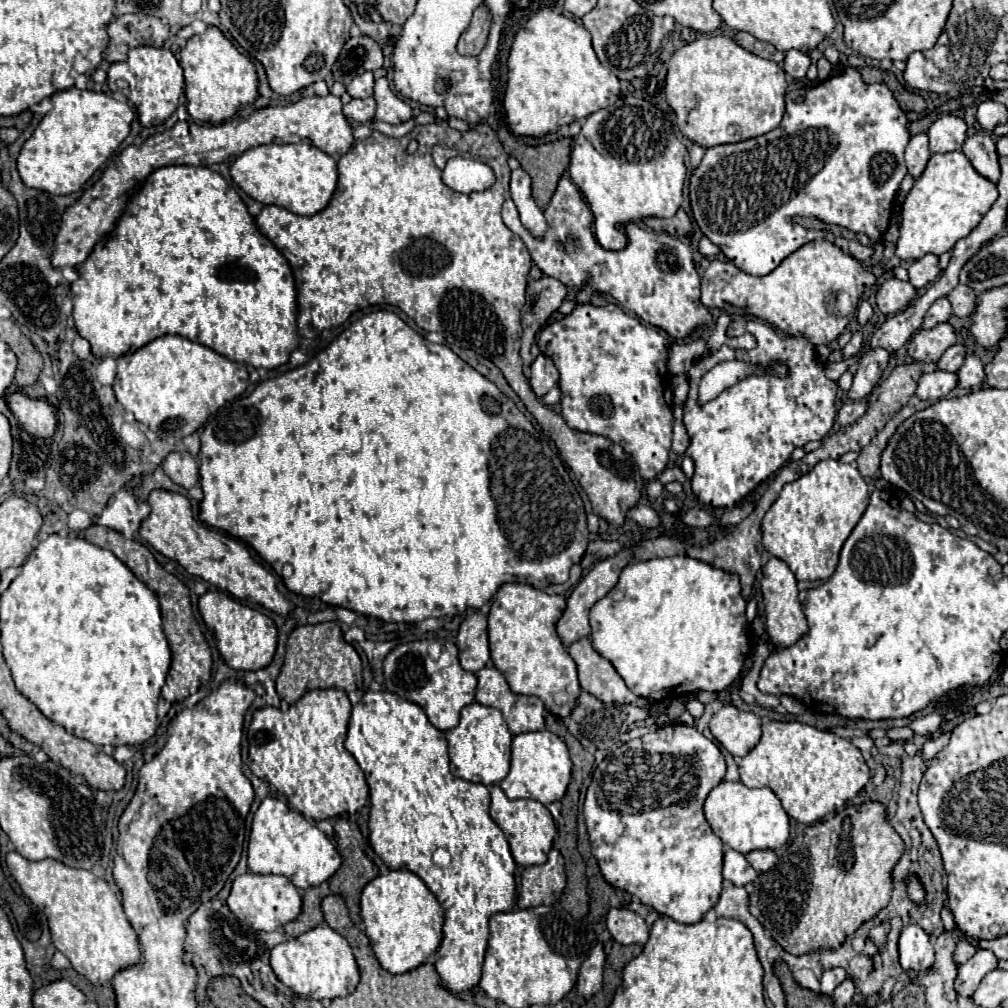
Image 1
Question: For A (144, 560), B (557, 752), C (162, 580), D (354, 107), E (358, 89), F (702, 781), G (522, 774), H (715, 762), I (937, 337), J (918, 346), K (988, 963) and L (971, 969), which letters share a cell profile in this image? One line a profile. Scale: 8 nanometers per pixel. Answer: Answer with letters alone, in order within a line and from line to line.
A C
B G
D
E
F H
I J
K L

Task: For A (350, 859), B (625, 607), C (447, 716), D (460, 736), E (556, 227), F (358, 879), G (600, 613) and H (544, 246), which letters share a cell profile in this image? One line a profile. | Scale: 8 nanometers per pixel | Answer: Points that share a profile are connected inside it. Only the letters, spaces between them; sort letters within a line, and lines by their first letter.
A F
B G
C
D
E H

